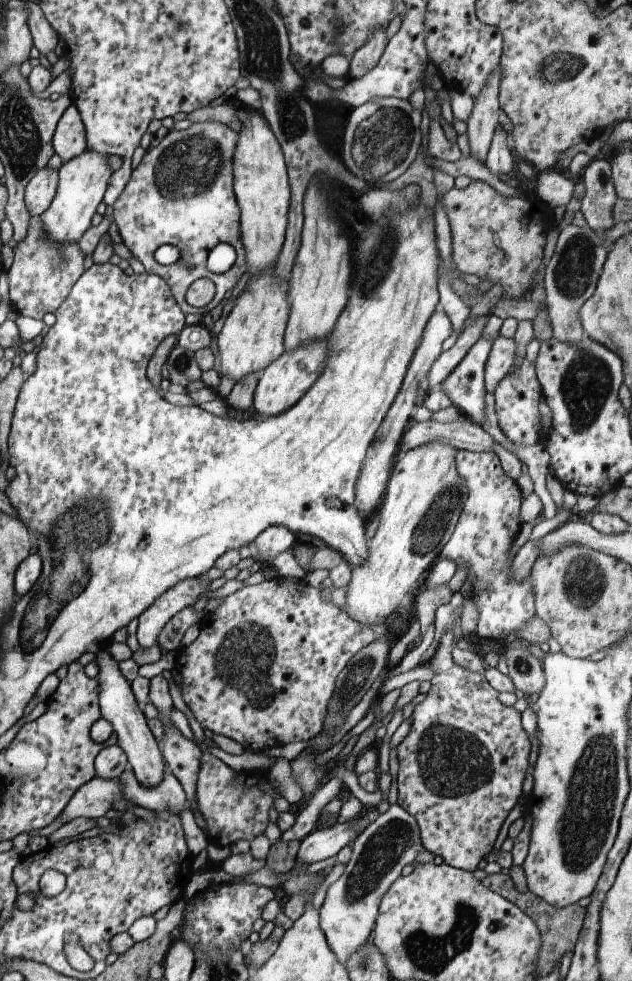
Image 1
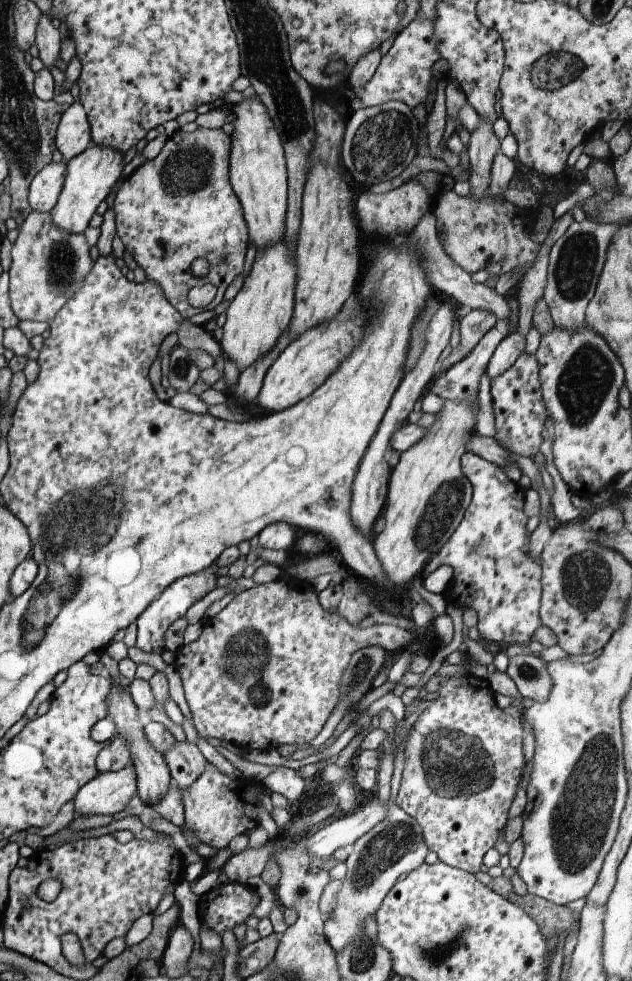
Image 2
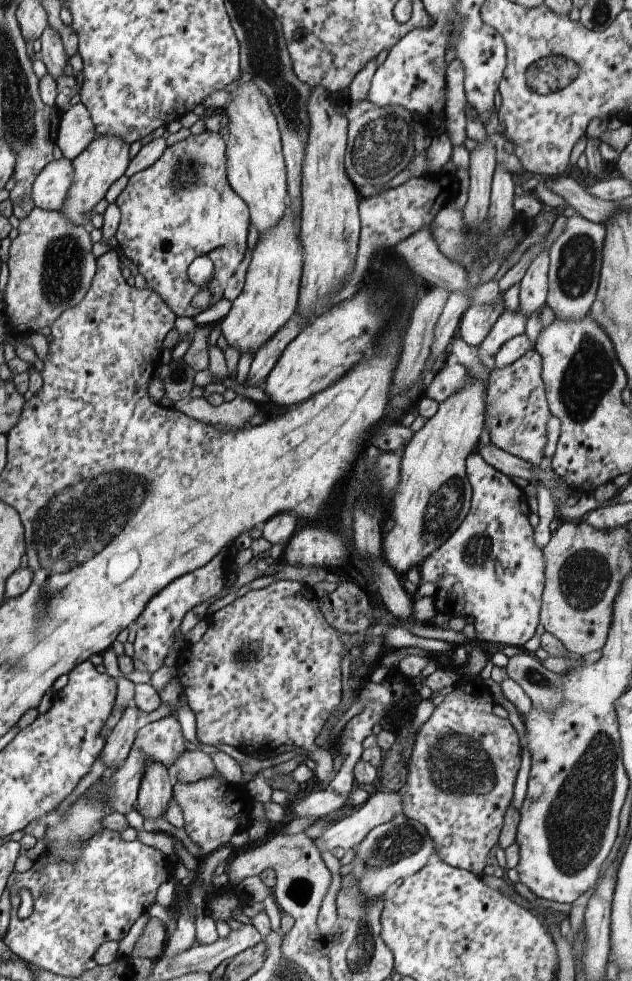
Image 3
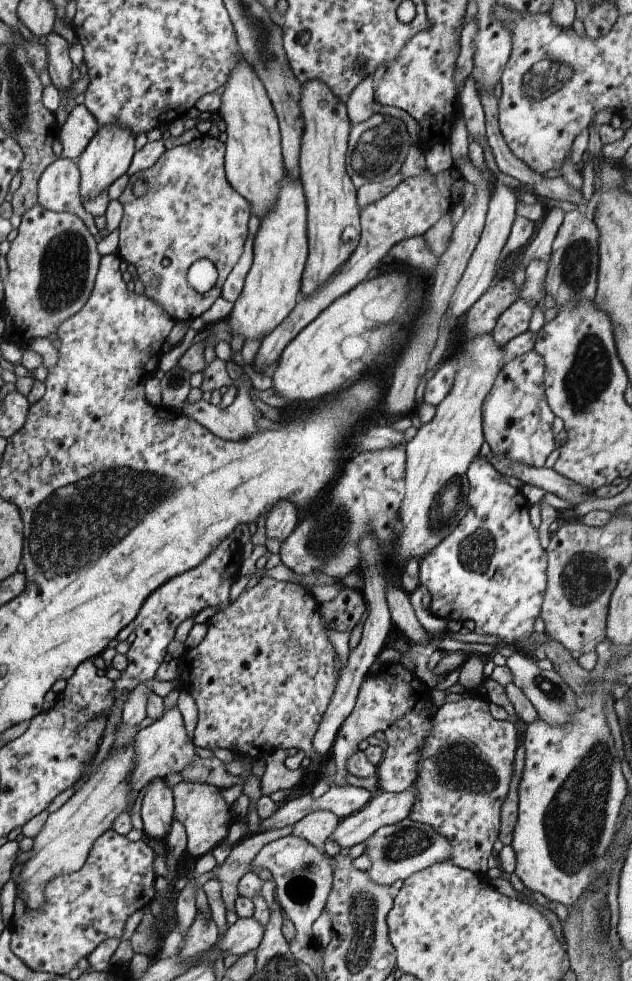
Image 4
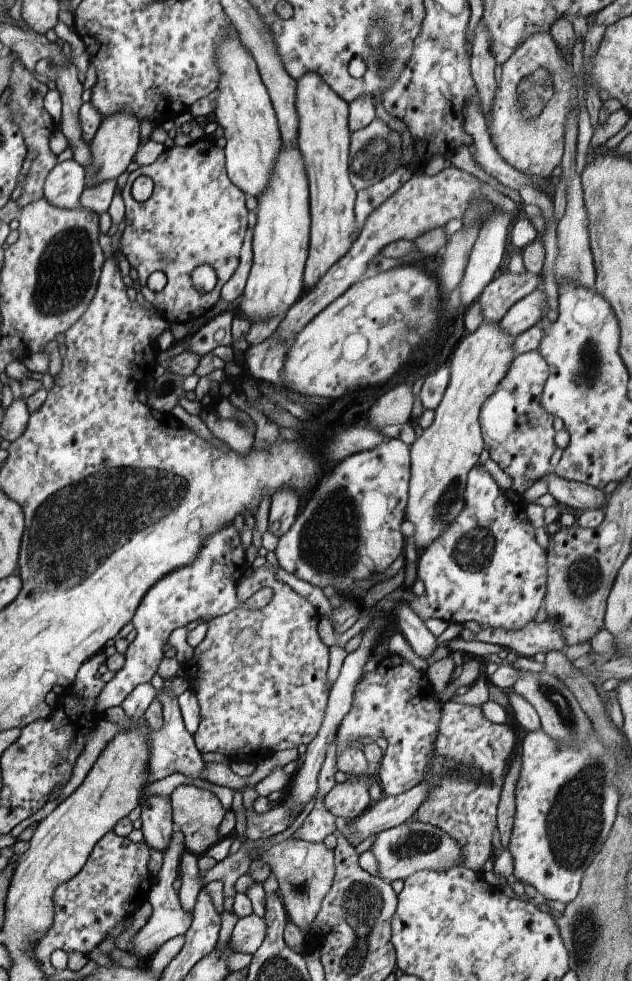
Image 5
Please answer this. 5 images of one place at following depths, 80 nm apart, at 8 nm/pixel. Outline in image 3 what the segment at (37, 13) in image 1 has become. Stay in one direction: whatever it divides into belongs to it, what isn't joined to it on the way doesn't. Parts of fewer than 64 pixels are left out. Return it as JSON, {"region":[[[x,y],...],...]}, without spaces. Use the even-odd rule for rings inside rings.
{"region":[[[50,26],[42,33],[42,46],[38,57],[44,62],[47,74],[55,80],[64,74],[64,66],[68,64],[69,57],[62,44],[62,38],[58,31]]]}

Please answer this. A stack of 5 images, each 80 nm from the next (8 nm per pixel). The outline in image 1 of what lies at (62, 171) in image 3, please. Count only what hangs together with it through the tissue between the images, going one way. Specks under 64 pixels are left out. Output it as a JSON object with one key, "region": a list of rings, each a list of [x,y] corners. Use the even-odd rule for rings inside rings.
{"region":[[[46,166],[28,183],[25,201],[31,216],[41,214],[51,205],[59,183],[59,170]]]}

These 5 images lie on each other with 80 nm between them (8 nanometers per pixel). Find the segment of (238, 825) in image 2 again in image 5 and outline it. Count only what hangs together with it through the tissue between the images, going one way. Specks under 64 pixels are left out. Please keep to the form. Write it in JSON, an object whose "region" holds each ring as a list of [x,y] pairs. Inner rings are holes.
{"region":[[[182,784],[172,792],[169,800],[173,808],[173,822],[185,836],[185,848],[198,857],[204,855],[216,841],[220,840],[218,827],[226,814],[220,799],[206,789],[192,784]]]}

